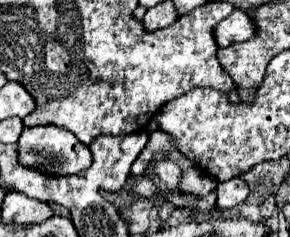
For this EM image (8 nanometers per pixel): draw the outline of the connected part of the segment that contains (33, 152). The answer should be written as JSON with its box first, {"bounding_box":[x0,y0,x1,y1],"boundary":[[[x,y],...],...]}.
{"bounding_box":[17,126,93,176],"boundary":[[[25,126],[19,142],[17,142],[17,156],[19,164],[25,168],[35,168],[47,176],[73,176],[83,170],[87,170],[93,164],[93,154],[89,146],[77,140],[75,134],[67,132],[65,128],[53,128],[53,126]]]}

